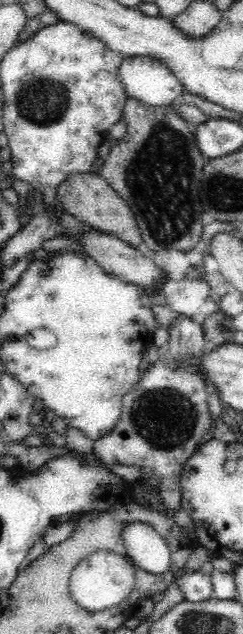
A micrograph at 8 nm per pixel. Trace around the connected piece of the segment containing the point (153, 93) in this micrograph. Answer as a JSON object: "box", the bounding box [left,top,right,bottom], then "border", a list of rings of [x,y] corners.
{"box":[119,56,184,106],"border":[[[151,56],[125,58],[119,67],[119,77],[128,98],[133,97],[150,106],[168,106],[170,103],[180,101],[184,92],[182,82],[170,68]]]}

